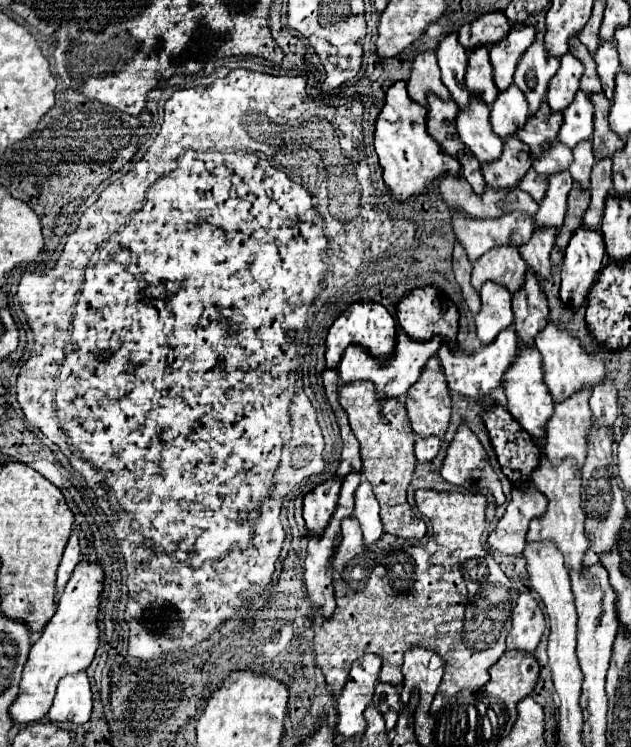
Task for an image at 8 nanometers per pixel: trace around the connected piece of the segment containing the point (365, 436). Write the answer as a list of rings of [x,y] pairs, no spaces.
[[[368,381],[344,383],[340,387],[340,405],[348,413],[350,427],[360,443],[362,473],[374,487],[374,495],[380,501],[380,517],[386,533],[404,539],[422,539],[426,535],[426,523],[416,517],[406,501],[406,489],[410,485],[416,457],[414,457],[414,431],[410,427],[406,405],[402,399],[380,399],[376,389]]]

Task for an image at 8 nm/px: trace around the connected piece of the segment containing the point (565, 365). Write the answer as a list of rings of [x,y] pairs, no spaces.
[[[548,321],[548,327],[544,327],[544,331],[540,331],[540,335],[536,335],[536,349],[542,355],[544,383],[548,385],[548,391],[554,397],[554,401],[564,401],[572,393],[580,391],[584,385],[594,387],[596,383],[600,383],[600,379],[606,373],[606,369],[604,369],[604,353],[600,349],[588,353],[582,347],[580,339],[574,337],[572,333],[568,333],[558,323]]]

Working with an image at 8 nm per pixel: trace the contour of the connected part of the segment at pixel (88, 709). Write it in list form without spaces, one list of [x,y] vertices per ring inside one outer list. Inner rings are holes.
[[[76,673],[60,679],[54,703],[48,711],[52,723],[86,723],[92,713],[92,691],[88,675]]]

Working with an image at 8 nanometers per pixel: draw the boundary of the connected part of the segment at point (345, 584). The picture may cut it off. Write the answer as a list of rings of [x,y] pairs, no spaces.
[[[416,489],[416,507],[418,511],[422,511],[424,517],[428,517],[428,521],[432,523],[432,537],[430,541],[424,545],[424,547],[414,547],[414,545],[386,545],[382,541],[378,543],[372,543],[372,545],[364,545],[362,541],[362,531],[360,531],[360,523],[356,523],[354,517],[348,517],[344,519],[342,523],[342,541],[340,541],[340,547],[334,555],[334,593],[336,593],[336,611],[332,613],[332,617],[324,619],[324,615],[314,615],[314,651],[316,651],[316,665],[322,669],[324,677],[326,677],[326,683],[330,685],[330,689],[334,693],[340,693],[344,683],[346,683],[346,677],[350,673],[350,667],[352,667],[352,659],[358,659],[360,655],[366,655],[366,653],[376,653],[382,657],[384,665],[382,665],[382,671],[380,671],[380,681],[382,683],[392,683],[392,685],[402,685],[402,673],[400,673],[400,667],[402,667],[402,655],[406,649],[410,649],[412,645],[424,645],[424,647],[430,647],[432,651],[436,651],[444,663],[446,663],[446,671],[444,671],[444,679],[440,683],[440,693],[444,697],[452,697],[456,695],[460,689],[480,689],[484,687],[488,681],[490,681],[490,675],[488,675],[488,669],[504,655],[506,651],[506,635],[510,631],[510,613],[516,605],[516,599],[518,599],[518,591],[512,587],[512,581],[504,575],[504,571],[500,569],[500,565],[492,559],[492,555],[488,555],[484,543],[482,543],[482,535],[484,535],[484,529],[486,529],[486,521],[484,521],[484,511],[486,511],[486,497],[482,493],[458,493],[458,491],[432,491],[432,489]]]

